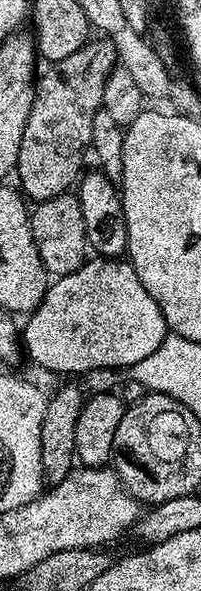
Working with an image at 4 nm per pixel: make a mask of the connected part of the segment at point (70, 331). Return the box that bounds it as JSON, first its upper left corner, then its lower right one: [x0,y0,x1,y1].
[21,258,169,374]

